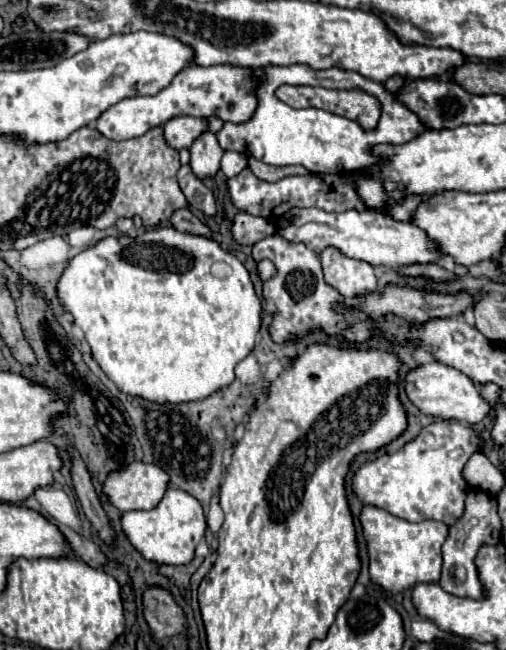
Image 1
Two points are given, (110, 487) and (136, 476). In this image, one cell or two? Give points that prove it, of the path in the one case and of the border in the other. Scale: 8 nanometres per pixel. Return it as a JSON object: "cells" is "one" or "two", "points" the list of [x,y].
{"cells":"one","points":[[123,484]]}

